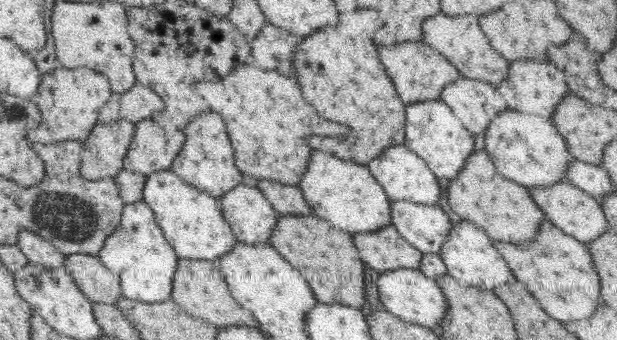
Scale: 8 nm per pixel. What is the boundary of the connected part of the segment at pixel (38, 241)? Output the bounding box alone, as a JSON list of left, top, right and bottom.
[16,230,61,267]

